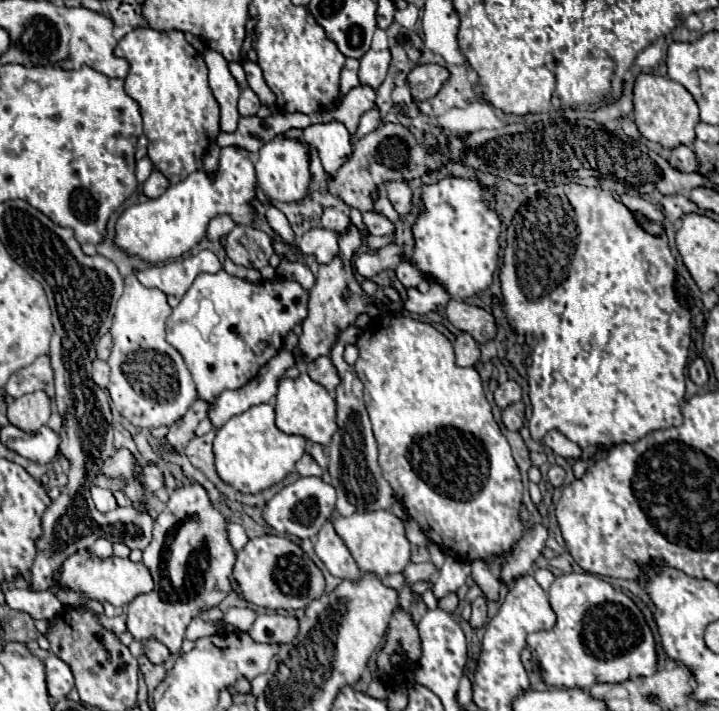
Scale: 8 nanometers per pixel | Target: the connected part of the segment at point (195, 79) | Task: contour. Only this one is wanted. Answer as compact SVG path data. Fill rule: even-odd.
M138 27L126 33L116 49L116 57L128 61L126 93L138 101L148 137L148 157L170 181L180 183L190 173L202 169L202 157L220 133L220 107L208 85L208 69L202 55L186 41L182 31L154 31Z

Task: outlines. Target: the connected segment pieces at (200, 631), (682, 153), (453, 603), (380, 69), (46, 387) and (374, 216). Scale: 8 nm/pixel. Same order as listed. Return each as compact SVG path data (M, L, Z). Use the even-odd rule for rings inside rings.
M194 617L192 623L190 623L188 629L186 629L186 639L198 641L200 637L208 637L208 635L218 633L218 629L220 629L220 631L224 629L224 623L222 623L222 621L210 623L210 621L204 621L202 617Z
M678 145L674 149L670 149L670 157L668 157L668 163L678 169L678 171L684 171L684 173L690 173L690 171L698 171L698 161L692 153L690 147L686 145Z
M448 593L446 597L438 599L438 607L440 607L442 611L446 611L446 613L454 613L458 605L460 605L460 601L458 601L456 593Z
M370 49L360 59L360 71L358 71L360 83L370 85L370 87L376 89L384 81L386 71L388 71L388 65L390 65L390 51L388 49L384 49L384 51Z
M42 355L26 369L20 369L6 383L6 393L12 397L22 397L22 395L38 391L38 389L42 389L50 397L54 397L54 377L52 377L52 367L50 367L48 355Z
M374 211L362 213L362 221L364 221L364 227L370 235L392 235L394 233L394 225L386 217L382 217Z

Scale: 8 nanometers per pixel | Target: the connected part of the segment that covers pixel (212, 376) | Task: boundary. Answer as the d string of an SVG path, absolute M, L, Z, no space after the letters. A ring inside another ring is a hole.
M220 269L218 273L200 273L196 277L180 305L166 321L166 339L182 353L194 377L198 395L212 403L224 389L238 389L248 383L258 369L278 353L286 333L296 323L302 323L306 313L308 291L296 281L272 279L270 283L264 281L256 285ZM204 299L210 299L218 313L218 323L210 333L206 323L208 319L198 317L200 303Z

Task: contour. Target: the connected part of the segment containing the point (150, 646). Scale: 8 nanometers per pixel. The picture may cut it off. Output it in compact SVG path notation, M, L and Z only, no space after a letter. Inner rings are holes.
M146 641L144 643L144 653L154 665L162 665L162 663L166 663L170 659L170 651L158 641Z

